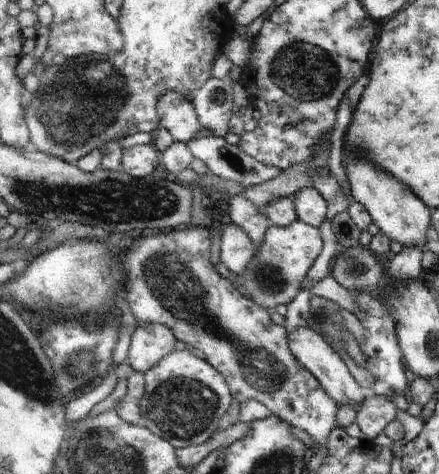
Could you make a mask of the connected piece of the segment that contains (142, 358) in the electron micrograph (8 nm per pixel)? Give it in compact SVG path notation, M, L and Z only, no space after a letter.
M160 323L140 324L134 331L127 362L141 373L150 372L171 352L175 351L177 338L174 331Z

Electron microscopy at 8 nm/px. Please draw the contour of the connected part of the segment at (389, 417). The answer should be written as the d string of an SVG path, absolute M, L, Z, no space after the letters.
M373 394L356 412L355 424L367 440L379 436L395 419L397 409L391 401Z

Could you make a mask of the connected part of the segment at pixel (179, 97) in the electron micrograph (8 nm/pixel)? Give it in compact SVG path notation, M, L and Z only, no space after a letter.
M169 90L159 98L158 114L161 126L174 138L175 142L189 143L199 132L198 118L195 118L194 106L183 94Z

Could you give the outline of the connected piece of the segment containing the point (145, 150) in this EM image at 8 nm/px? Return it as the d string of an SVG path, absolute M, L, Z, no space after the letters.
M150 144L127 148L122 157L123 172L137 179L143 179L153 174L161 162L161 153Z

